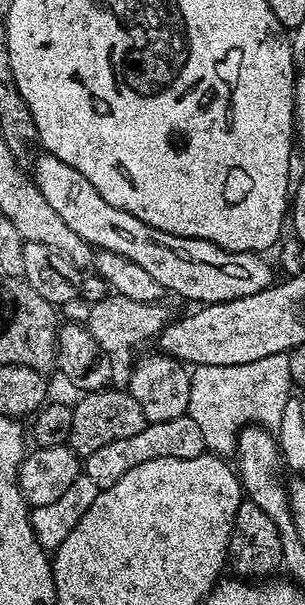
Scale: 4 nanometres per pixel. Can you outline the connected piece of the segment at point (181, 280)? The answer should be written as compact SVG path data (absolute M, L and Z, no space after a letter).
M41 151L32 166L30 176L42 198L50 202L58 218L62 218L78 238L92 245L93 249L122 254L122 258L142 266L154 282L164 287L165 293L173 292L184 300L197 300L197 305L203 306L246 298L273 283L274 277L263 255L231 252L209 240L166 234L134 218L134 214L126 214L126 210L110 206L110 202L106 202L106 198L102 198L102 194L98 194L98 190L94 190L94 186L90 186L74 166L66 166L62 158L54 158L54 154L48 151Z

